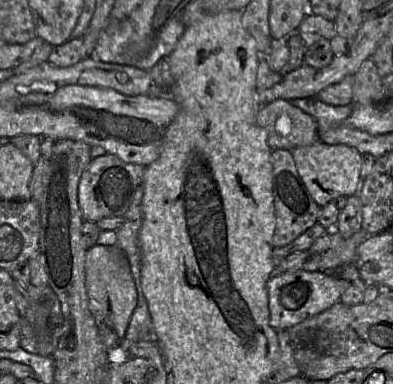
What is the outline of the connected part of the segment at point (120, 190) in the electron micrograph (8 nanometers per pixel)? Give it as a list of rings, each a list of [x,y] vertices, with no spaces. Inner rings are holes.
[[[108,152],[92,158],[78,185],[78,202],[83,220],[96,223],[106,217],[123,216],[130,206],[135,190],[143,183],[145,168],[146,166],[126,162]]]

